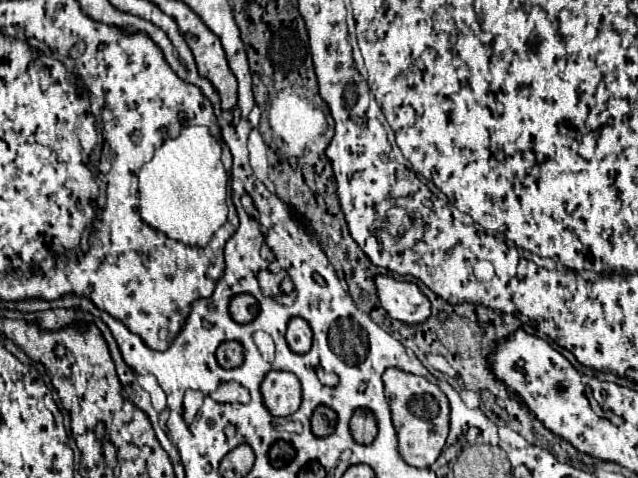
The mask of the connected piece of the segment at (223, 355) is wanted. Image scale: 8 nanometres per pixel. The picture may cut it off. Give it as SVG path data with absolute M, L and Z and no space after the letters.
M224 341L216 351L216 359L224 369L234 369L244 361L244 347L238 341Z

